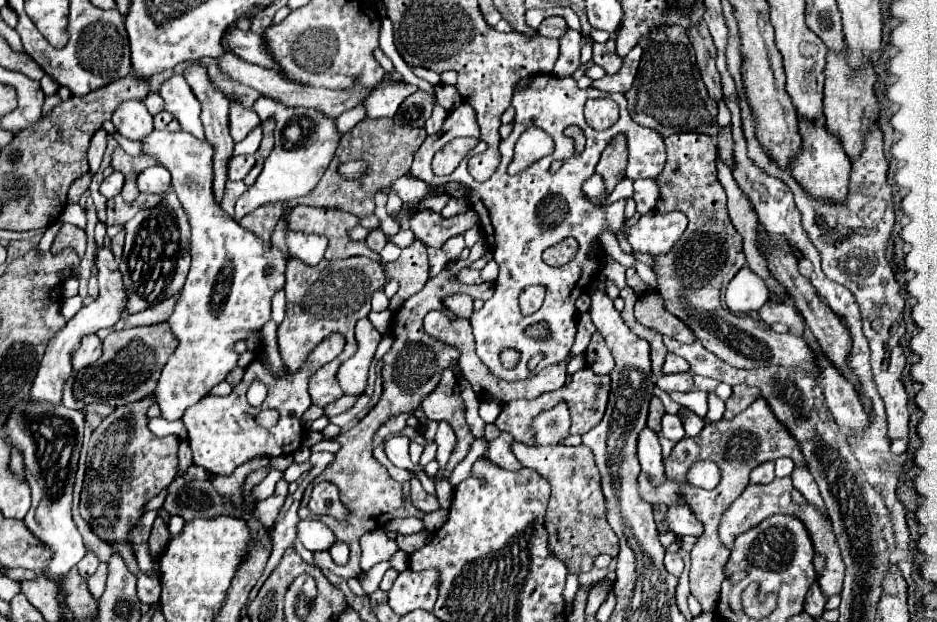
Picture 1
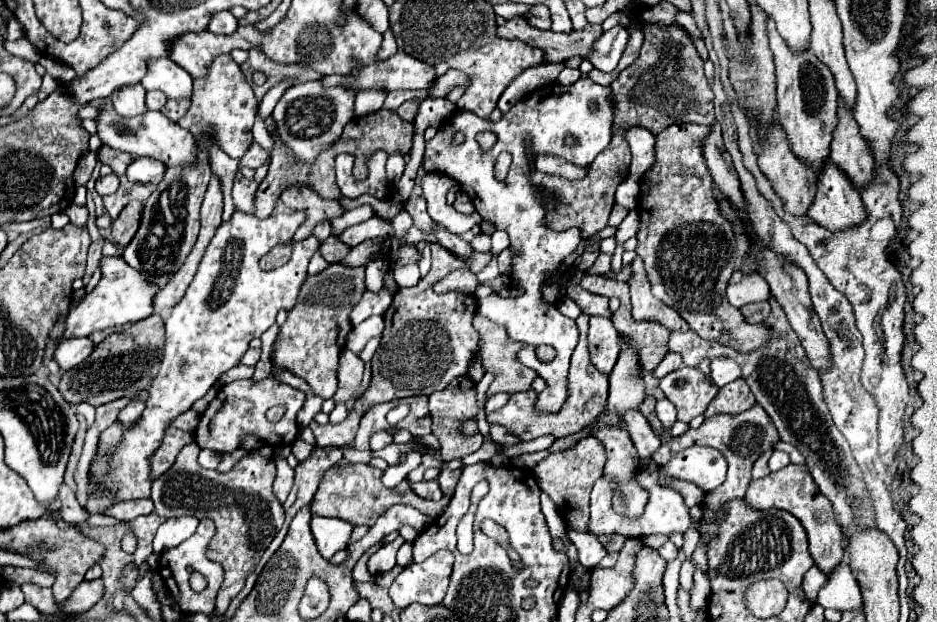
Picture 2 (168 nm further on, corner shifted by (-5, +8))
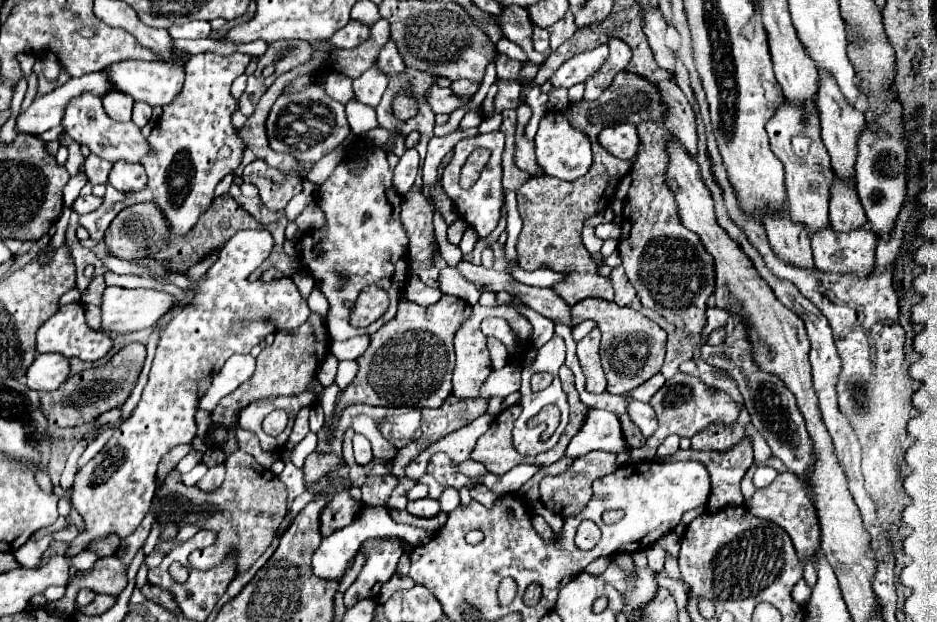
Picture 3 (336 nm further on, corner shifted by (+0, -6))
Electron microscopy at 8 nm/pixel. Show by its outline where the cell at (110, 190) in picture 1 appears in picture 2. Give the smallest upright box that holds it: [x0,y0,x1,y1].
[95,173,119,197]

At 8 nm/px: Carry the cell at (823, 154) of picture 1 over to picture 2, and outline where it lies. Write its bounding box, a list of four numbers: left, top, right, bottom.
[807,161,867,233]

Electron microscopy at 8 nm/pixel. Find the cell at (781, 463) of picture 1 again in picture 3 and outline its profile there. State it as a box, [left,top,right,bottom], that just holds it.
[754,467,778,489]

